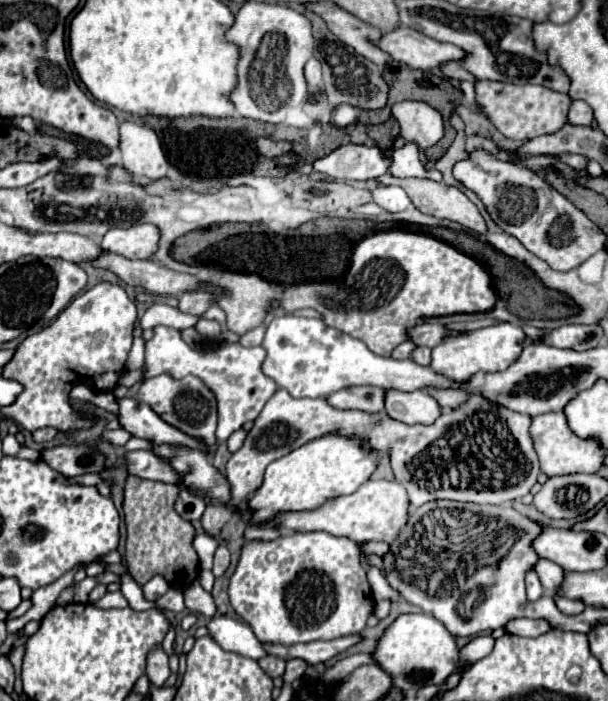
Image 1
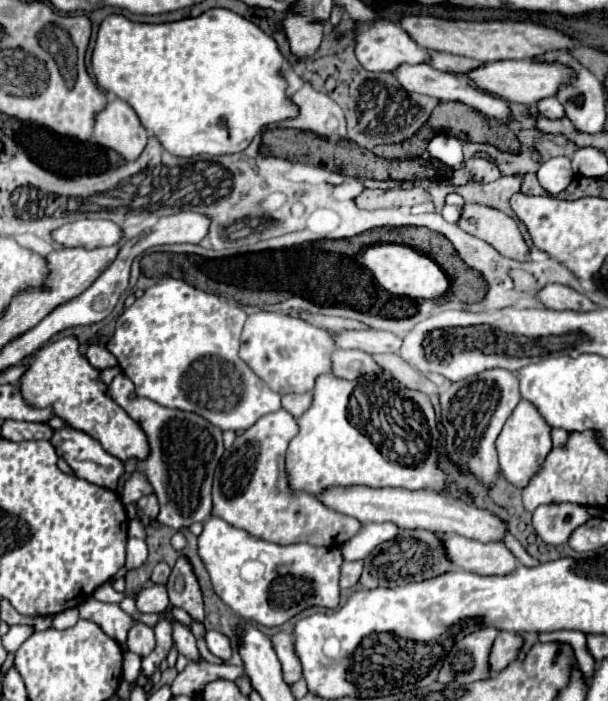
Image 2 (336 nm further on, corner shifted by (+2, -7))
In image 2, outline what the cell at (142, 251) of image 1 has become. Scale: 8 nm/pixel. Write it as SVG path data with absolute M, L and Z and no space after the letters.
M83 219L53 231L53 239L63 247L111 247L125 241L125 233L119 225L105 219Z

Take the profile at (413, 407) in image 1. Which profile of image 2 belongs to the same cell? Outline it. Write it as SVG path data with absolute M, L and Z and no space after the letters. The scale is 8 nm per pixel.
M337 349L333 353L333 375L339 379L359 379L359 375L383 375L383 369L369 353Z

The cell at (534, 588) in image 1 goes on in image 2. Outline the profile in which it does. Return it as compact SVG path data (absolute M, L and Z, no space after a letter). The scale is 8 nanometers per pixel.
M443 535L445 551L453 563L477 575L511 575L519 565L517 557L503 543L481 543L459 535Z

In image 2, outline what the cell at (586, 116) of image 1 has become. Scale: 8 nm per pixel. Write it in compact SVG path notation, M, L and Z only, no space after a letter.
M555 97L541 99L541 101L537 103L537 109L539 109L547 119L563 119L563 117L565 117L565 109L563 109L563 105L561 105Z

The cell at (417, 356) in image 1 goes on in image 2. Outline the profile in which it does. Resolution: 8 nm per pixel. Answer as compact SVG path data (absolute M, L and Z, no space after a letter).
M341 331L333 333L337 347L359 349L365 353L399 353L401 337L389 331Z

